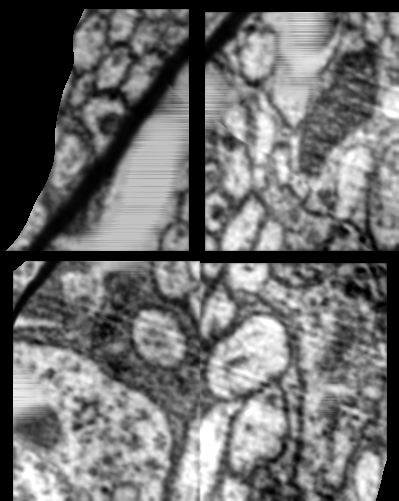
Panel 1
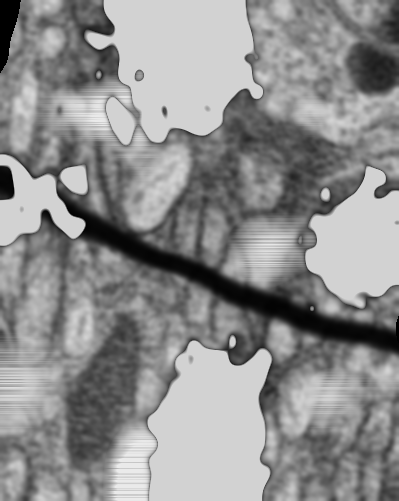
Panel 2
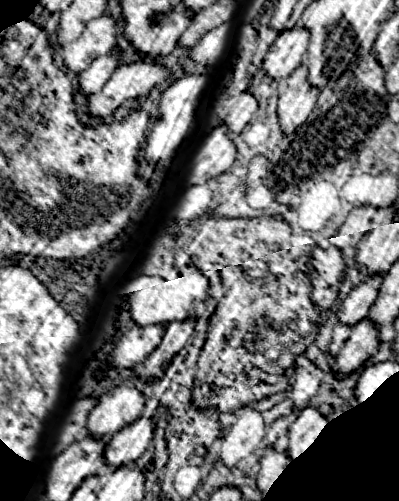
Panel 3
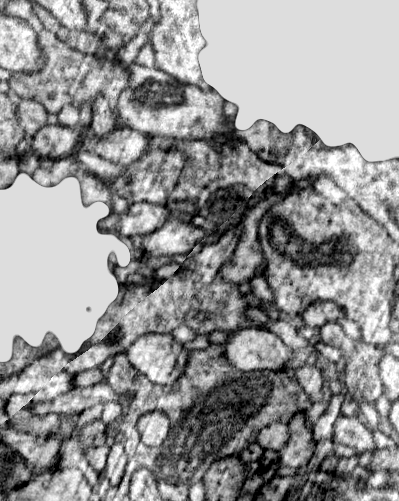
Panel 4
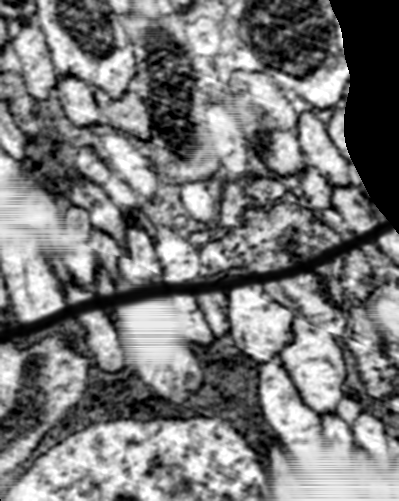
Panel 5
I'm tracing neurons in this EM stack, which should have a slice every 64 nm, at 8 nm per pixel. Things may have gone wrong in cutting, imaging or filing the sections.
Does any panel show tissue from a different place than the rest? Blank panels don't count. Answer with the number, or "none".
4

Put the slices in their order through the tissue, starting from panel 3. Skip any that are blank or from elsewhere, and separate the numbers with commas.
3, 2, 1, 5

